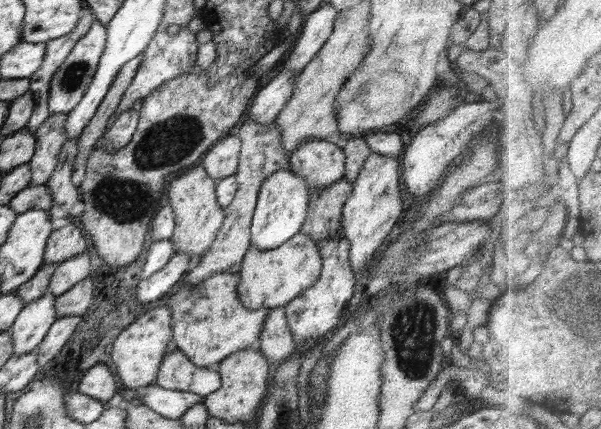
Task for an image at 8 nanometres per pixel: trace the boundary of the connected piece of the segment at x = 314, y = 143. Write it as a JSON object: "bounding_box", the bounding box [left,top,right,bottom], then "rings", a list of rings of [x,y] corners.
{"bounding_box":[288,138,345,191],"rings":[[[309,138],[288,157],[290,170],[301,176],[311,191],[344,179],[345,155],[325,138]]]}

